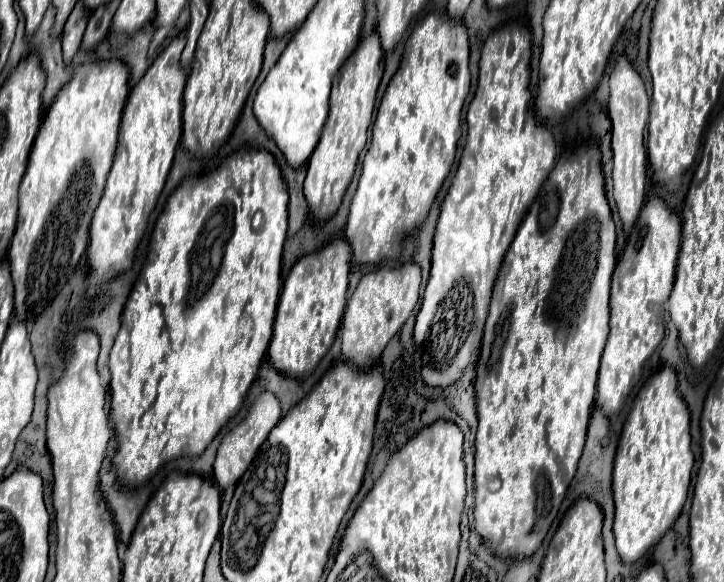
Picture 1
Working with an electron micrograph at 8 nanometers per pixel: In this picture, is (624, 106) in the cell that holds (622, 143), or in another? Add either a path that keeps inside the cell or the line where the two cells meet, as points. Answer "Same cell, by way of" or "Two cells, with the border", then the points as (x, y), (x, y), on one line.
Same cell, by way of (621, 142)

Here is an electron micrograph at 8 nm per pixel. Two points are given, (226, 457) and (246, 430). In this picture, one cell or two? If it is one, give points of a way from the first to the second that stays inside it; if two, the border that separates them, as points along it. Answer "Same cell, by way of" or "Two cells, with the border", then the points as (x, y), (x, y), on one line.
Same cell, by way of (232, 440)

